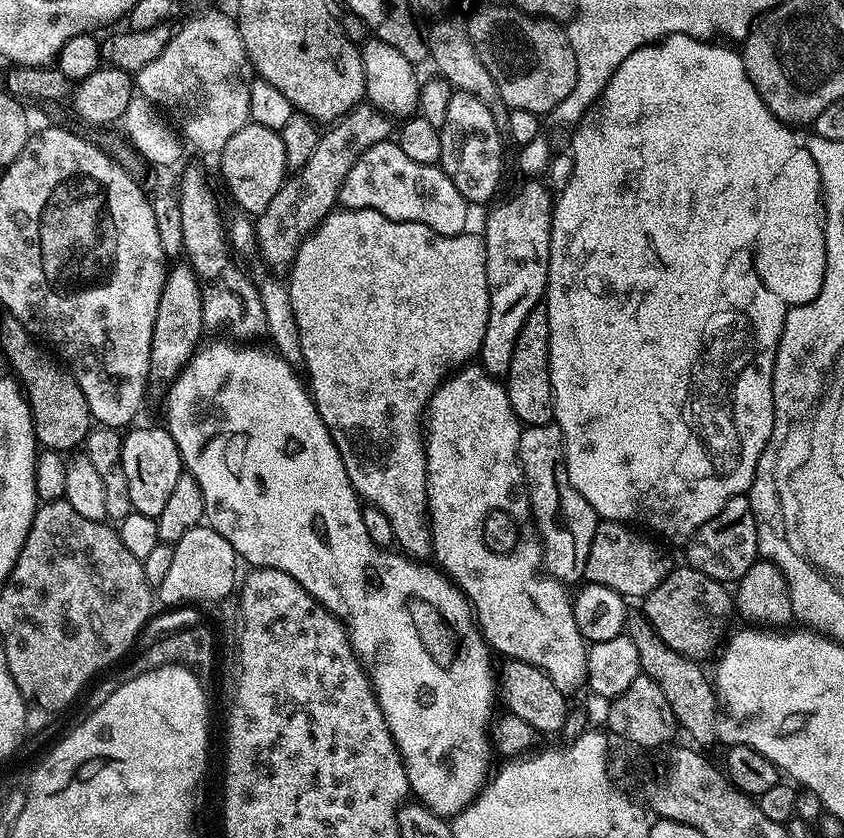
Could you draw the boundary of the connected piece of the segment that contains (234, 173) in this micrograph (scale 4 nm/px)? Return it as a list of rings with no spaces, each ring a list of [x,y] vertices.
[[[251,122],[244,124],[230,142],[218,154],[220,172],[224,175],[224,184],[232,195],[232,200],[244,212],[259,214],[270,206],[274,194],[278,194],[289,175],[289,166],[286,162],[286,152],[282,147],[282,138],[278,132],[266,126],[258,126]]]

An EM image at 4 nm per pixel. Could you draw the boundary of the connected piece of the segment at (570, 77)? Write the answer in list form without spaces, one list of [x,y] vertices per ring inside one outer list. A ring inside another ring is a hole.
[[[511,3],[484,4],[472,12],[472,17],[466,20],[468,37],[474,46],[474,54],[490,70],[490,78],[498,86],[498,94],[502,94],[504,103],[509,109],[521,108],[537,114],[555,113],[558,102],[574,90],[576,81],[576,63],[574,50],[570,50],[570,38],[563,23],[549,20],[547,16],[531,16],[520,8],[512,7]]]

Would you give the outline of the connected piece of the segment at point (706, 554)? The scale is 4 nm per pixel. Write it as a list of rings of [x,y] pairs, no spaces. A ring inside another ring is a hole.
[[[747,495],[735,496],[697,530],[692,539],[687,541],[688,560],[687,567],[697,568],[702,574],[721,582],[735,582],[750,570],[750,566],[758,559],[762,538],[756,529],[756,516],[752,512],[752,507]]]

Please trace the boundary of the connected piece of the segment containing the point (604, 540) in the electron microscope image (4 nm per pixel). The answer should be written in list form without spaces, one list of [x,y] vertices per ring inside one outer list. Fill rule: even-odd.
[[[599,521],[590,544],[584,580],[604,585],[625,598],[638,600],[652,593],[658,583],[669,575],[673,566],[674,562],[654,541],[632,529],[631,525],[623,521]]]

